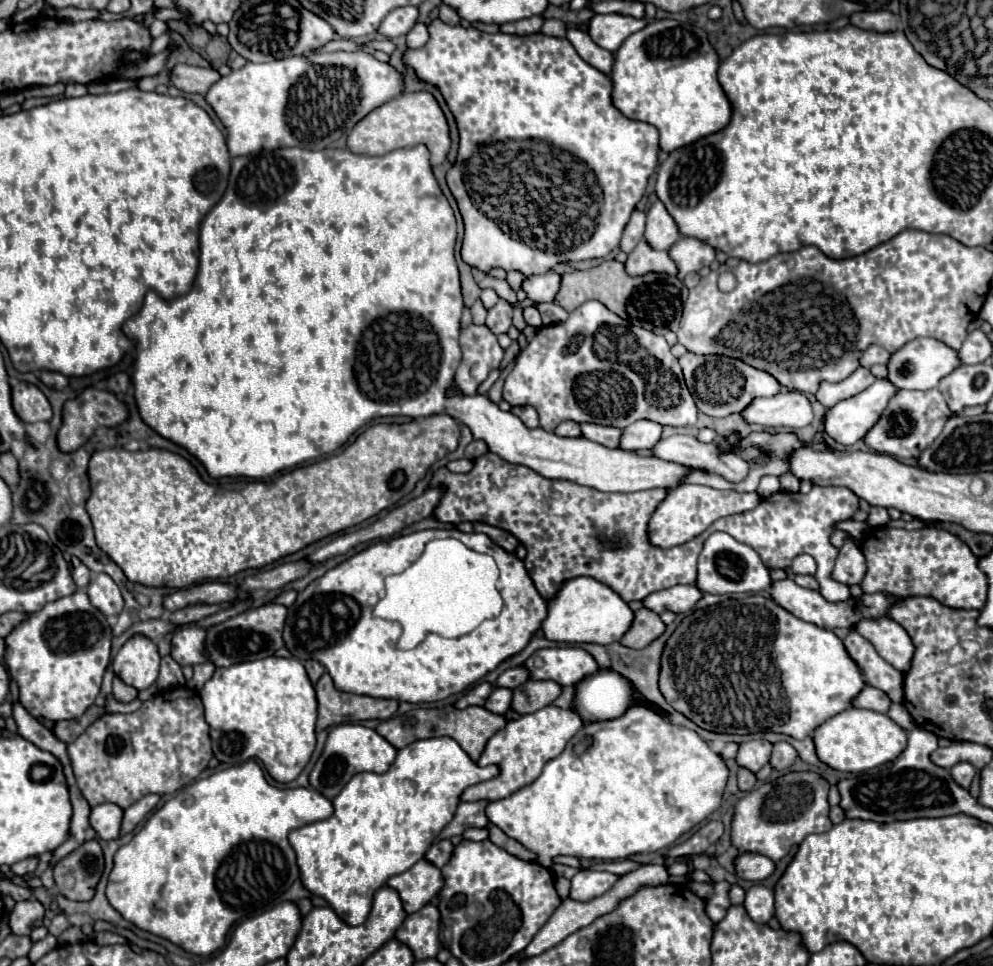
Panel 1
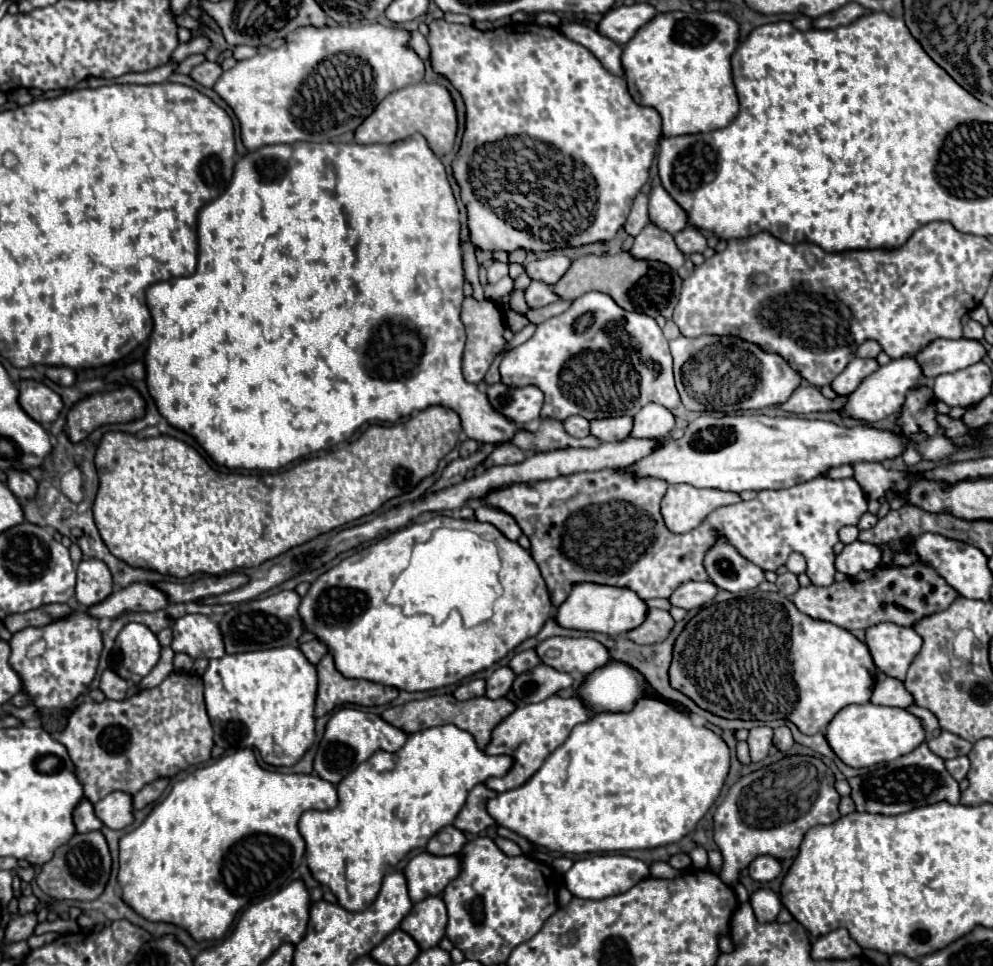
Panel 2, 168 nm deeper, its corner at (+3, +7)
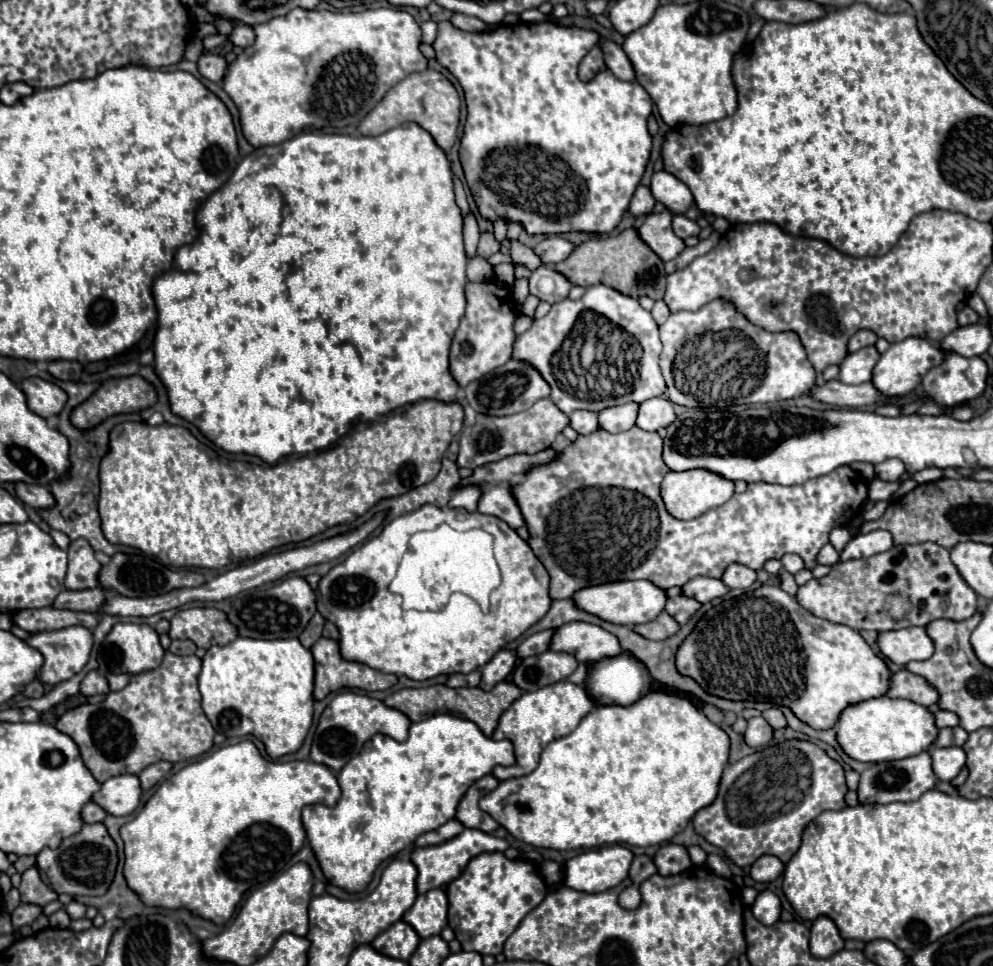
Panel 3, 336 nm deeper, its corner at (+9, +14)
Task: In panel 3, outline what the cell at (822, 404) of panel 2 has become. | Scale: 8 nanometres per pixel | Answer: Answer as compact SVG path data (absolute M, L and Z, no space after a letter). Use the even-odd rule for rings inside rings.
M830 380L824 386L814 386L808 396L816 402L830 404L836 408L862 408L874 402L882 402L884 398L872 388L870 382L858 384L858 386L848 386L842 384L840 380Z

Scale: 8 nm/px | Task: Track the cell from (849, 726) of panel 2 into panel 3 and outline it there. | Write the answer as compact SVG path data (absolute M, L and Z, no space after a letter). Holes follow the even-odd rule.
M888 696L870 698L858 704L850 704L842 710L836 722L836 740L842 750L858 762L888 762L904 756L916 756L928 750L936 740L934 716L928 708L910 700L892 700Z

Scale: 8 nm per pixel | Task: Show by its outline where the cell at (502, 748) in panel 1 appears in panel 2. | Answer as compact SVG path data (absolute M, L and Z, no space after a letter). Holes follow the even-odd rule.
M552 695L546 701L518 707L512 715L508 715L494 729L492 741L486 747L488 755L510 755L514 759L514 765L504 777L490 777L486 781L486 785L498 793L520 787L538 771L538 767L544 763L544 759L568 739L574 725L584 723L586 719L590 719L590 711L586 711L586 707L582 707L582 699L578 699L578 697L564 699L564 697Z

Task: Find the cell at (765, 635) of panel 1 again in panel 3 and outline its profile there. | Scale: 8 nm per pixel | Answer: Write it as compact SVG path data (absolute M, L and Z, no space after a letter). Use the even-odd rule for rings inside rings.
M770 584L736 598L724 598L706 610L680 644L676 652L676 670L698 682L706 694L734 702L770 702L778 708L786 706L798 720L816 730L832 728L846 706L884 696L890 680L882 658L874 654L856 630L816 618L804 610L794 596Z

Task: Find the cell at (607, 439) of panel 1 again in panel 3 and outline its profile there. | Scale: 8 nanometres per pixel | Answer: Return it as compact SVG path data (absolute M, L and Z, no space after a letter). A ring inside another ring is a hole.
M622 404L616 408L606 408L604 412L598 412L598 426L612 434L624 432L634 426L636 410L638 410L638 404Z

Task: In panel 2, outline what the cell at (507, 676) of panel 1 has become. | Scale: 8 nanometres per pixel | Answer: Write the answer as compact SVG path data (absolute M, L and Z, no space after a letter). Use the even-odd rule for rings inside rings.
M528 649L528 651L522 651L522 653L518 653L518 655L512 657L510 669L512 669L516 675L520 675L522 671L530 671L530 669L536 667L538 663L540 663L540 659L538 659L538 655L536 655L536 649Z

